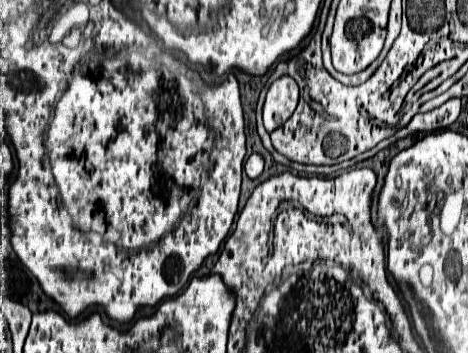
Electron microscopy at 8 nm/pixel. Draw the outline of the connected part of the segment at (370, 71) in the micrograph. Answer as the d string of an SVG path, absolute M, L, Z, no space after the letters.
M380 59L376 61L376 63L372 63L368 69L364 69L362 73L358 73L358 75L342 75L342 73L338 73L334 67L330 67L330 69L326 69L336 81L340 81L340 83L344 83L344 85L360 85L360 83L364 83L370 75L374 75L374 71L380 67Z

